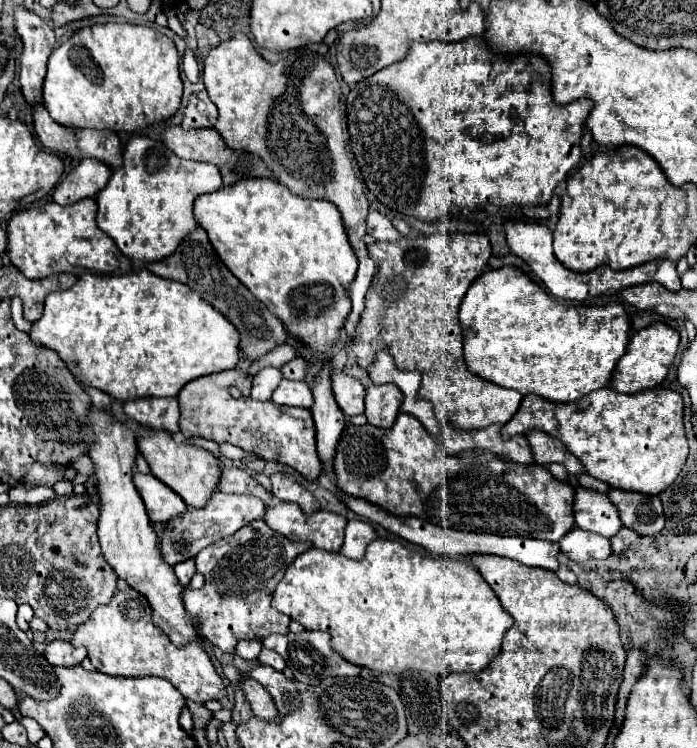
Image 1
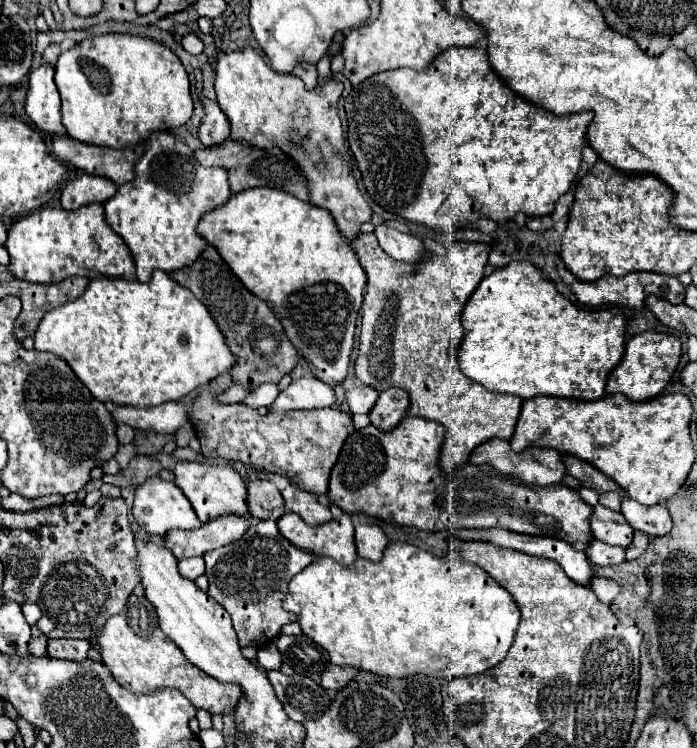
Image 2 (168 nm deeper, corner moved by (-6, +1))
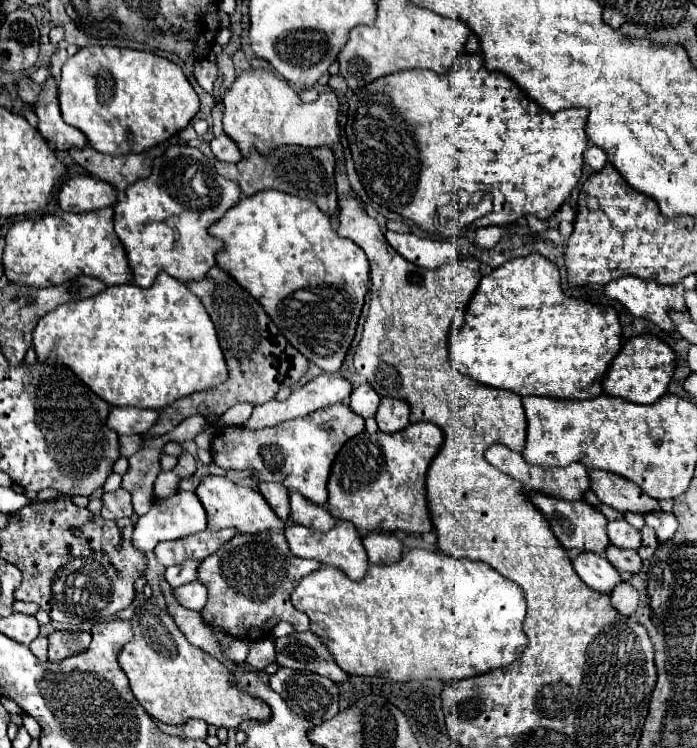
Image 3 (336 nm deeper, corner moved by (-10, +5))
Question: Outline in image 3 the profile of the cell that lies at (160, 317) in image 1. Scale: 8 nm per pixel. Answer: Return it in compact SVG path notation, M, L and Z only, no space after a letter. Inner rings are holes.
M166 272L158 274L152 288L118 284L108 286L102 294L86 300L60 304L60 308L54 308L48 316L38 320L34 330L34 350L38 360L68 366L112 406L164 408L182 396L208 390L228 378L228 366L208 312L204 312L204 306L192 296L192 292L188 292L184 282L178 282Z

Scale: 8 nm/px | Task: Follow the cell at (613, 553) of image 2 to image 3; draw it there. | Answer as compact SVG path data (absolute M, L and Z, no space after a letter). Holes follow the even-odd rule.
M608 546L606 548L606 558L620 572L632 574L632 572L638 572L642 568L642 558L638 556L638 552L632 552L632 550Z

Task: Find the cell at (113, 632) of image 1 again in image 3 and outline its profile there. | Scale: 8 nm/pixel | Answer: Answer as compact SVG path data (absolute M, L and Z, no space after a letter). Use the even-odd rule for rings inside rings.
M136 586L136 594L142 604L130 618L134 636L120 650L118 664L126 672L134 696L152 718L174 726L190 718L202 718L216 728L238 728L244 720L270 718L268 704L238 690L230 682L226 666L208 652L192 646L176 626L172 614L152 604L142 594L142 586Z

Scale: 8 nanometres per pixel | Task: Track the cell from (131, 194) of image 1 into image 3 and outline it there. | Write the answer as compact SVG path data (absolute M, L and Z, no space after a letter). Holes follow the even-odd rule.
M172 144L164 150L162 156L154 158L152 164L152 174L144 180L138 180L126 188L126 196L122 202L116 204L114 208L114 228L118 238L122 240L128 262L132 266L134 274L134 284L140 288L150 288L154 284L154 278L158 272L168 272L180 282L188 280L200 280L214 264L216 258L214 254L220 250L222 242L218 238L212 238L206 228L214 224L218 218L224 216L228 208L232 208L240 200L240 188L236 182L220 176L214 168L212 162L198 150L188 144Z

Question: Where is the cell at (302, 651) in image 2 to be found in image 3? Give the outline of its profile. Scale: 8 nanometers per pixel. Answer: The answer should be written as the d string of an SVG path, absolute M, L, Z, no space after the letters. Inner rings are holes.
M310 630L276 638L274 644L276 644L276 662L280 666L288 666L302 672L316 672L328 676L336 684L346 682L350 678L344 670L340 670L340 666L330 656L328 648Z

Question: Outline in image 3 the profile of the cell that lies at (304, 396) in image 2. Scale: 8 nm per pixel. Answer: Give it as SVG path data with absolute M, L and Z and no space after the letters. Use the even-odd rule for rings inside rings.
M320 374L316 376L314 380L310 380L308 384L300 386L298 390L294 390L290 394L290 398L286 400L270 400L266 404L260 404L254 408L250 420L246 422L248 428L264 428L264 426L272 426L272 424L280 424L280 422L286 422L286 420L292 420L292 418L298 418L298 416L306 416L318 408L324 408L324 406L330 406L330 404L336 404L336 402L344 402L352 392L352 386L348 380L340 378L338 374Z

